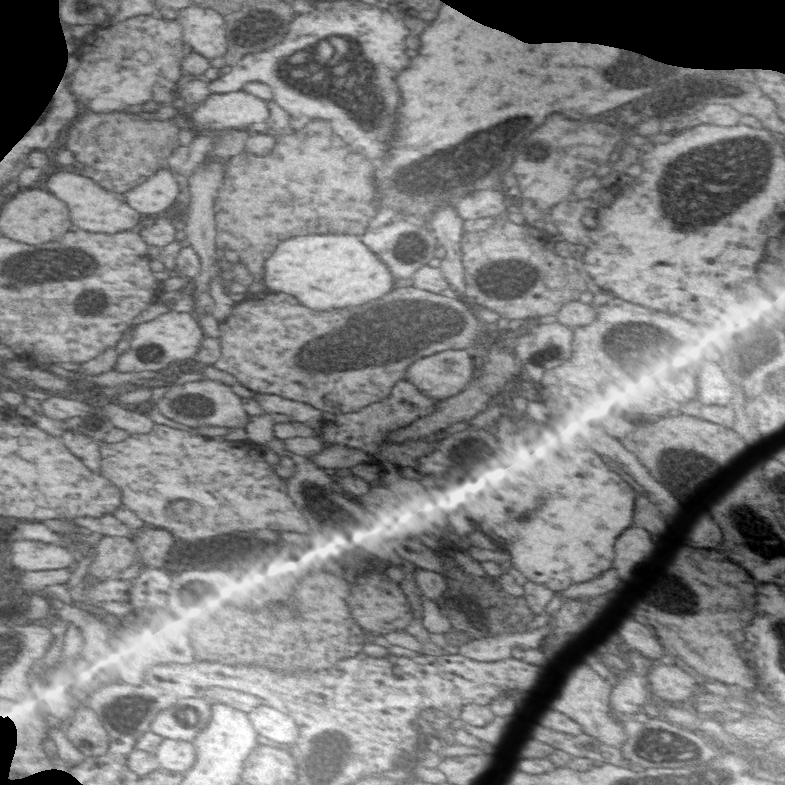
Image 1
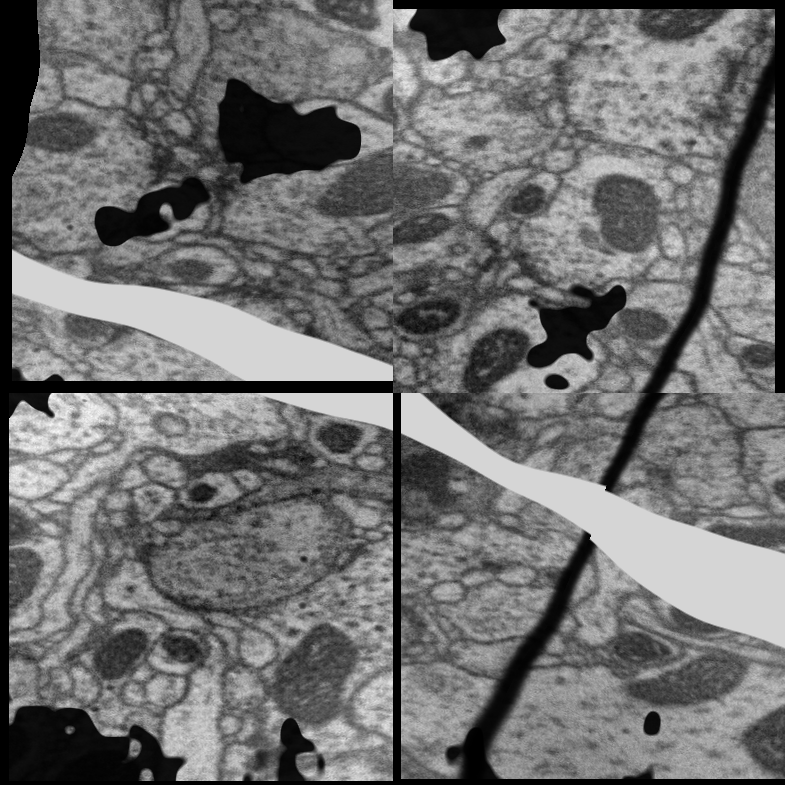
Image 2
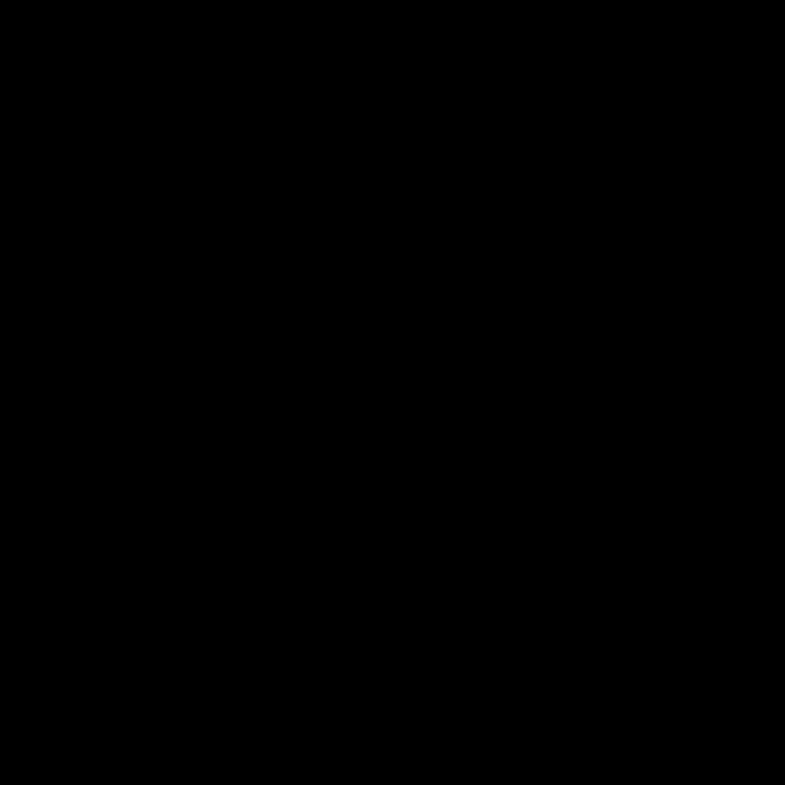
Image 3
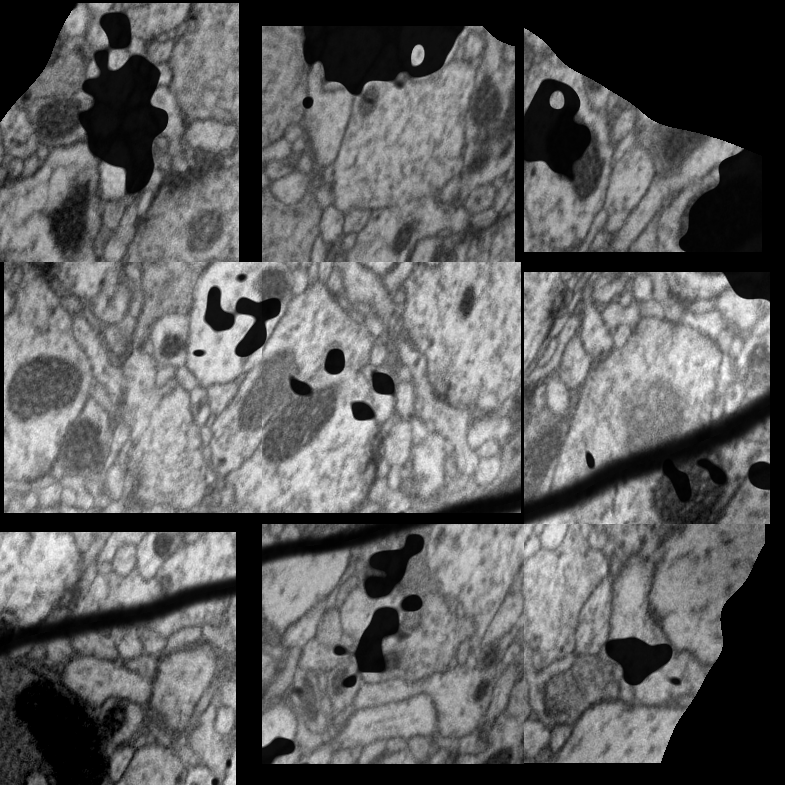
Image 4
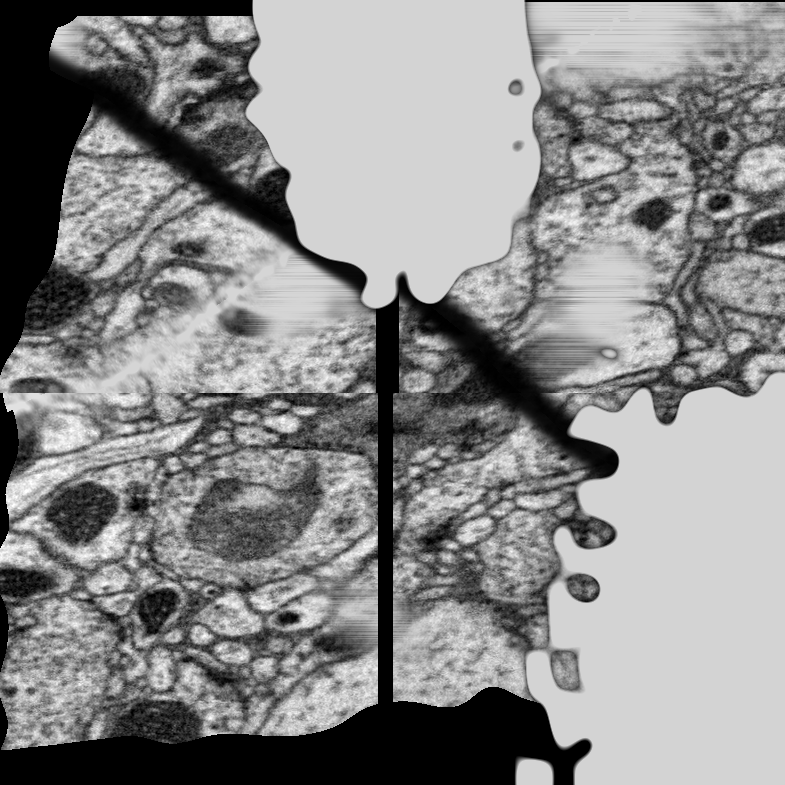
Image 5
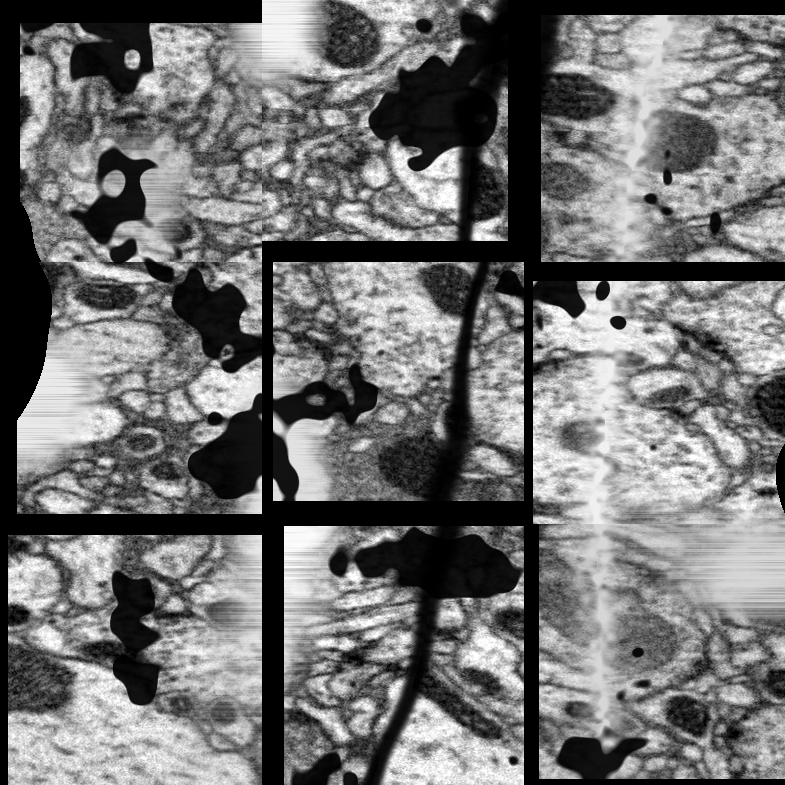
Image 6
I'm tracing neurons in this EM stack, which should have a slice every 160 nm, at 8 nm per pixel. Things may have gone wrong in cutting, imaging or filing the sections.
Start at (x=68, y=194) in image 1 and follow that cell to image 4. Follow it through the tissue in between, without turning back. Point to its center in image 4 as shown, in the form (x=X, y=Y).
(x=328, y=115)

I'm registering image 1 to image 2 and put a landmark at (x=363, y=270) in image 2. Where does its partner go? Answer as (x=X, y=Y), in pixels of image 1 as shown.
(x=353, y=431)

